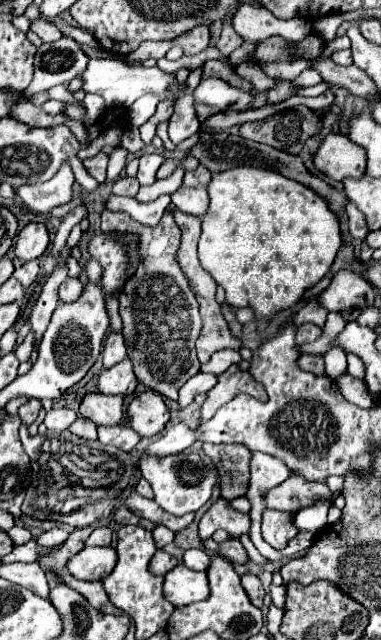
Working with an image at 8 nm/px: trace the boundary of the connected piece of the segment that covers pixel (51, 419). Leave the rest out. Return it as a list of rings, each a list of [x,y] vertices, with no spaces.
[[[63,407],[63,409],[51,409],[51,411],[45,415],[43,423],[45,423],[45,427],[47,427],[49,431],[63,431],[63,429],[67,429],[75,419],[77,419],[75,411]]]

